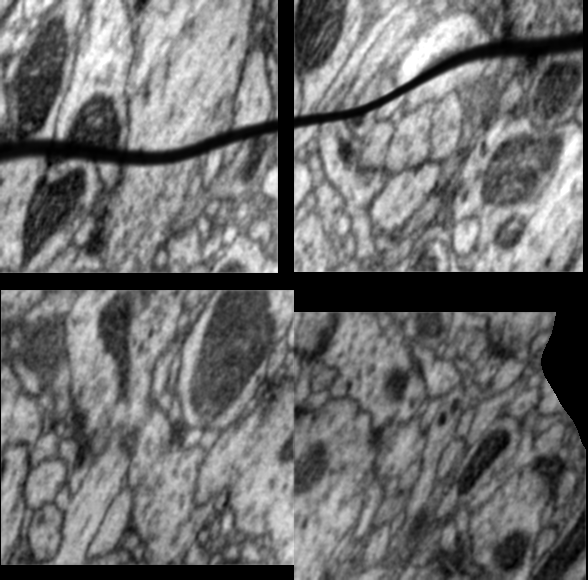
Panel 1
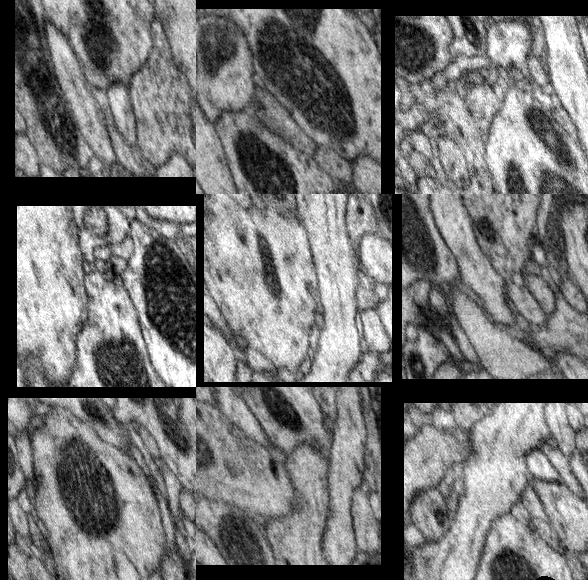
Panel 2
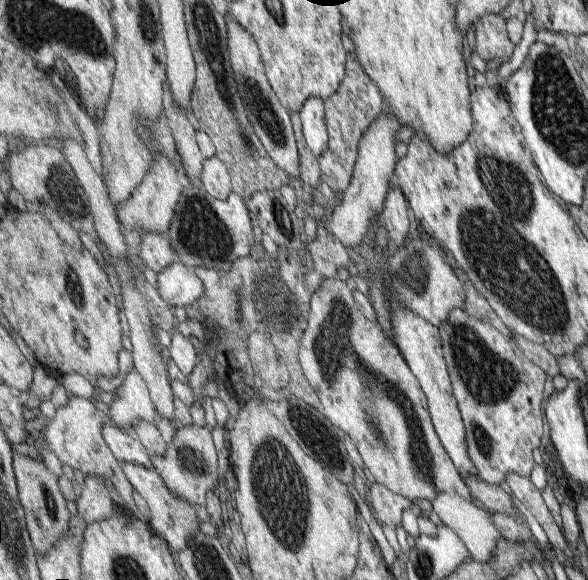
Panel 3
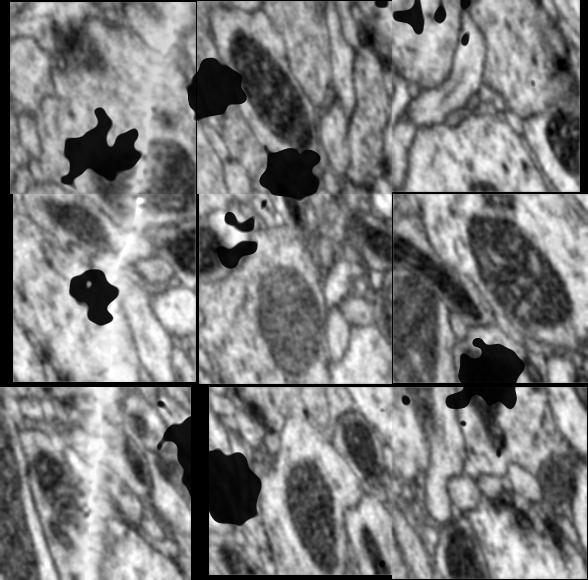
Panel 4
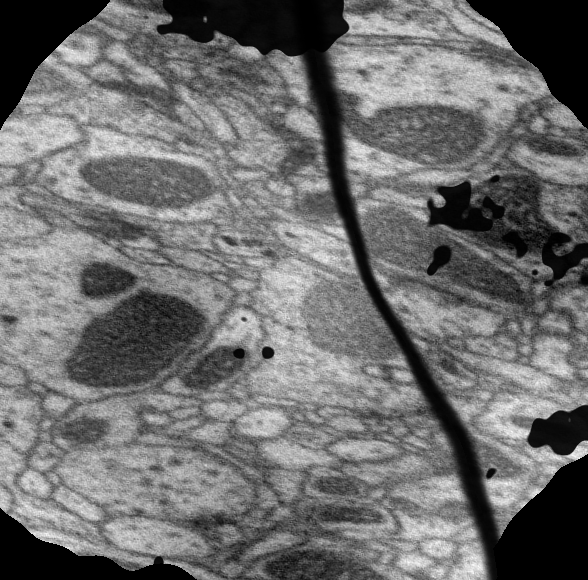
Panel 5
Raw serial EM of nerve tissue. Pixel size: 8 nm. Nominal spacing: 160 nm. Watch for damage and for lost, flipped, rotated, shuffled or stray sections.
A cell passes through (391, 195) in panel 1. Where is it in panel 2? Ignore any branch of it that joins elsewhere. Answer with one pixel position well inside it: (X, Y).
(383, 264)

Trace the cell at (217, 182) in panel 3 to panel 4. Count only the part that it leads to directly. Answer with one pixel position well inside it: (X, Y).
(241, 188)

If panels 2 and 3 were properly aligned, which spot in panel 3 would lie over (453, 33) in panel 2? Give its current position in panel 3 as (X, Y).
(254, 211)

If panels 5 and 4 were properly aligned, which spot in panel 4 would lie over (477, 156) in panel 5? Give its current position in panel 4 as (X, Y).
(530, 335)

